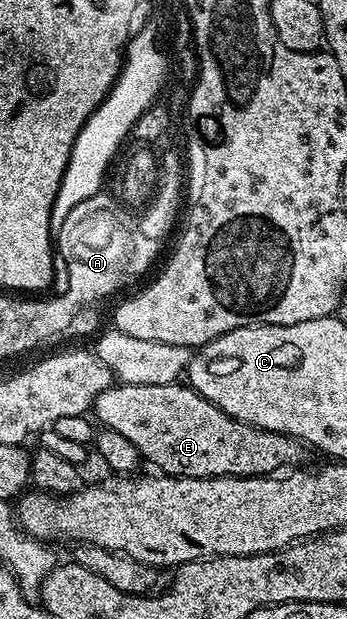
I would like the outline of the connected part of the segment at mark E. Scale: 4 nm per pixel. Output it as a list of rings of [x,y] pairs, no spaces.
[[[114,384],[99,392],[93,401],[91,414],[101,426],[111,428],[111,432],[119,432],[119,436],[131,440],[138,455],[144,461],[146,458],[151,465],[158,466],[162,475],[174,478],[264,478],[276,475],[282,468],[300,467],[307,453],[305,443],[298,438],[267,432],[235,420],[199,396],[188,384]]]

